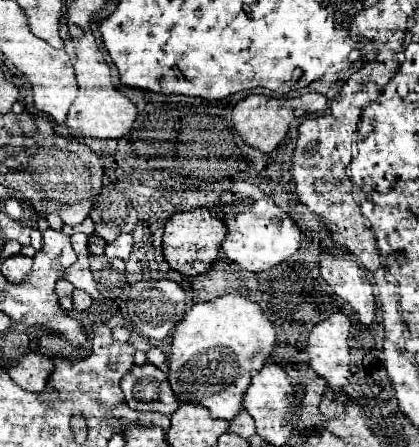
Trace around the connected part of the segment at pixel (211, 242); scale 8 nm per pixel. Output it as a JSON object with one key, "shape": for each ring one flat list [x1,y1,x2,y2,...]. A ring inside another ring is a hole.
{"shape":[[196,208,188,212,176,212,172,218,166,220,164,234,162,234,162,254,164,260,170,264,172,270,196,276,206,272,212,262,216,260,216,254,220,252,220,244,226,236,226,226,216,216,212,216,206,208]]}

